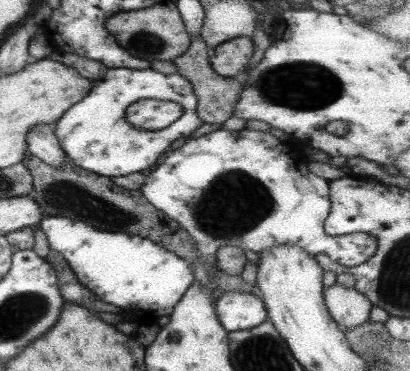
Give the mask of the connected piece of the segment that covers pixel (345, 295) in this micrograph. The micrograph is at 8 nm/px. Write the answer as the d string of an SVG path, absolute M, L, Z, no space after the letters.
M336 283L323 289L323 301L330 318L340 331L367 323L373 306L354 288L342 287Z

